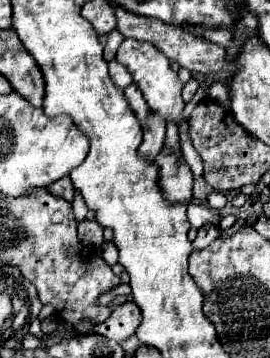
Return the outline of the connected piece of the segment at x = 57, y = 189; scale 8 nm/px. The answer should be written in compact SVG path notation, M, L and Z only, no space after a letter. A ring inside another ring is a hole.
M63 177L61 181L55 181L53 185L49 185L49 187L45 187L51 195L57 195L57 197L63 197L65 201L73 201L73 183L71 183L71 179L69 177Z

